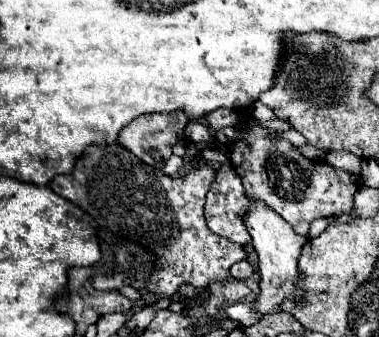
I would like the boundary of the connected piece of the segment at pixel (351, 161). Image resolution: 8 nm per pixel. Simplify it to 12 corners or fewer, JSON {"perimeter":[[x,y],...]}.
{"perimeter":[[345,150],[327,154],[327,164],[361,174],[361,158]]}

